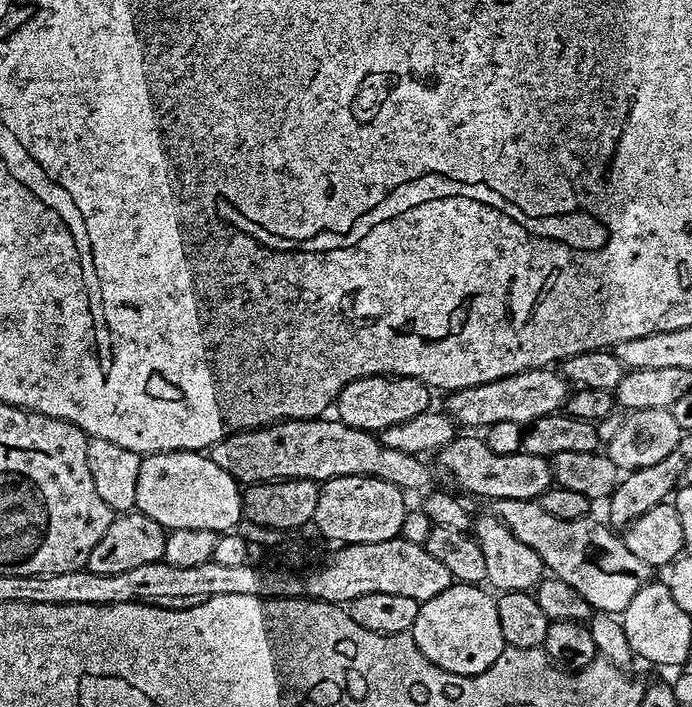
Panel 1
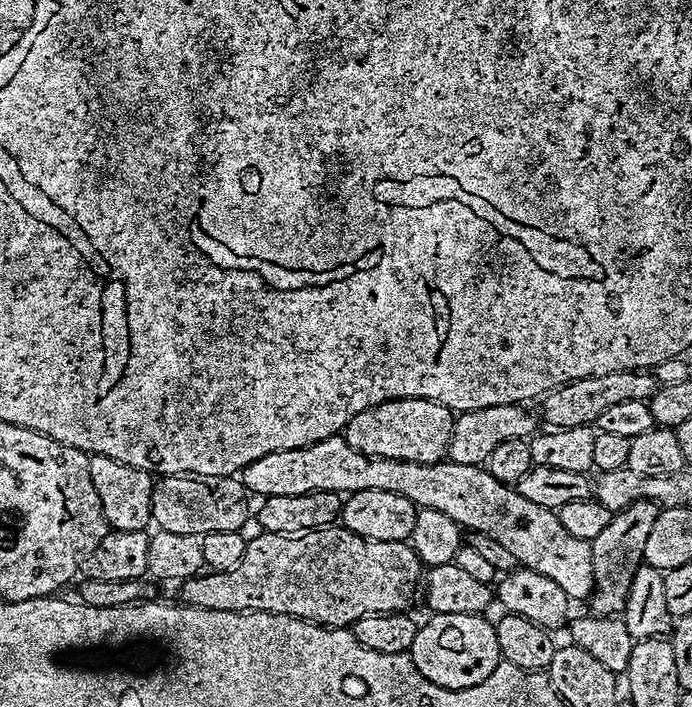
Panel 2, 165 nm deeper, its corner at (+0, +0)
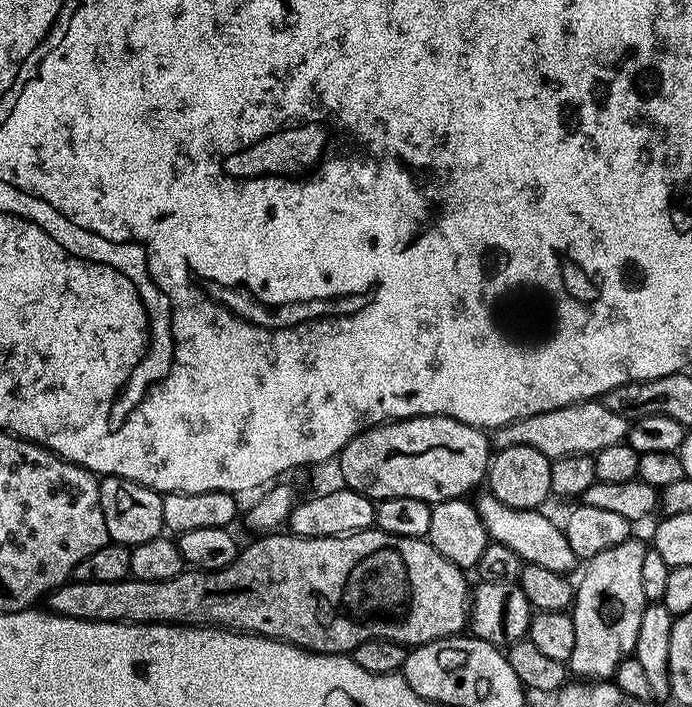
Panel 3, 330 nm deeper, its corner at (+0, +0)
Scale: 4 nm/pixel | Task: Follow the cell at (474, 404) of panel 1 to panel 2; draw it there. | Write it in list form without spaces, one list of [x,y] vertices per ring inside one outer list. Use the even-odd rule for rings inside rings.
[[[618,370],[610,374],[598,374],[590,378],[578,378],[571,380],[569,384],[563,384],[561,388],[550,390],[539,401],[539,415],[545,425],[552,428],[569,428],[570,426],[592,426],[596,419],[607,407],[617,405],[618,402],[633,401],[634,399],[651,401],[656,392],[658,383],[651,371]]]

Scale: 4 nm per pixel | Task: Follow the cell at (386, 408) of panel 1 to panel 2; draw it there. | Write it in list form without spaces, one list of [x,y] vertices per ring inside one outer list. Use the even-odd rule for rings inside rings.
[[[387,400],[354,414],[342,435],[346,442],[350,442],[350,446],[354,446],[354,450],[367,456],[388,456],[391,460],[438,464],[448,455],[453,419],[454,413],[438,400]]]

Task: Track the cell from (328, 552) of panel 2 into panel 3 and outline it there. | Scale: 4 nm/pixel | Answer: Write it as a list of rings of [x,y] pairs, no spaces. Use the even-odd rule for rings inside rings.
[[[277,530],[271,534],[260,534],[253,544],[244,544],[239,554],[226,566],[217,572],[197,572],[185,570],[173,580],[166,582],[146,582],[129,578],[122,582],[65,582],[60,587],[48,593],[46,597],[47,611],[56,612],[66,618],[93,620],[94,622],[114,622],[115,624],[182,624],[185,626],[219,626],[225,630],[239,630],[245,634],[268,636],[272,640],[282,640],[285,644],[297,644],[307,652],[325,652],[326,654],[351,654],[362,642],[371,640],[389,640],[405,646],[415,646],[441,640],[447,636],[459,636],[470,624],[470,584],[465,569],[454,566],[442,554],[434,550],[427,539],[414,536],[395,536],[389,532],[369,530],[366,532],[351,532],[348,536],[331,536],[330,538],[306,538],[293,536]]]

